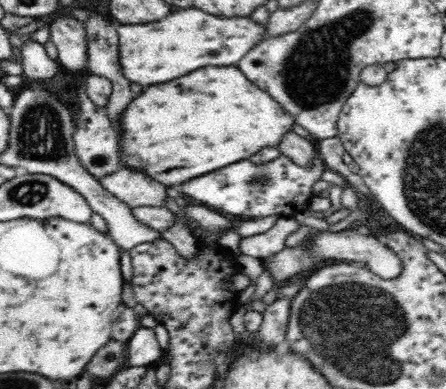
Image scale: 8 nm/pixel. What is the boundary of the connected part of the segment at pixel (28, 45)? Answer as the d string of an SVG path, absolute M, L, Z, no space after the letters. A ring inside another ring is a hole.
M26 41L24 47L18 52L23 65L23 74L30 80L49 81L57 73L60 73L62 66L46 54L44 44Z

